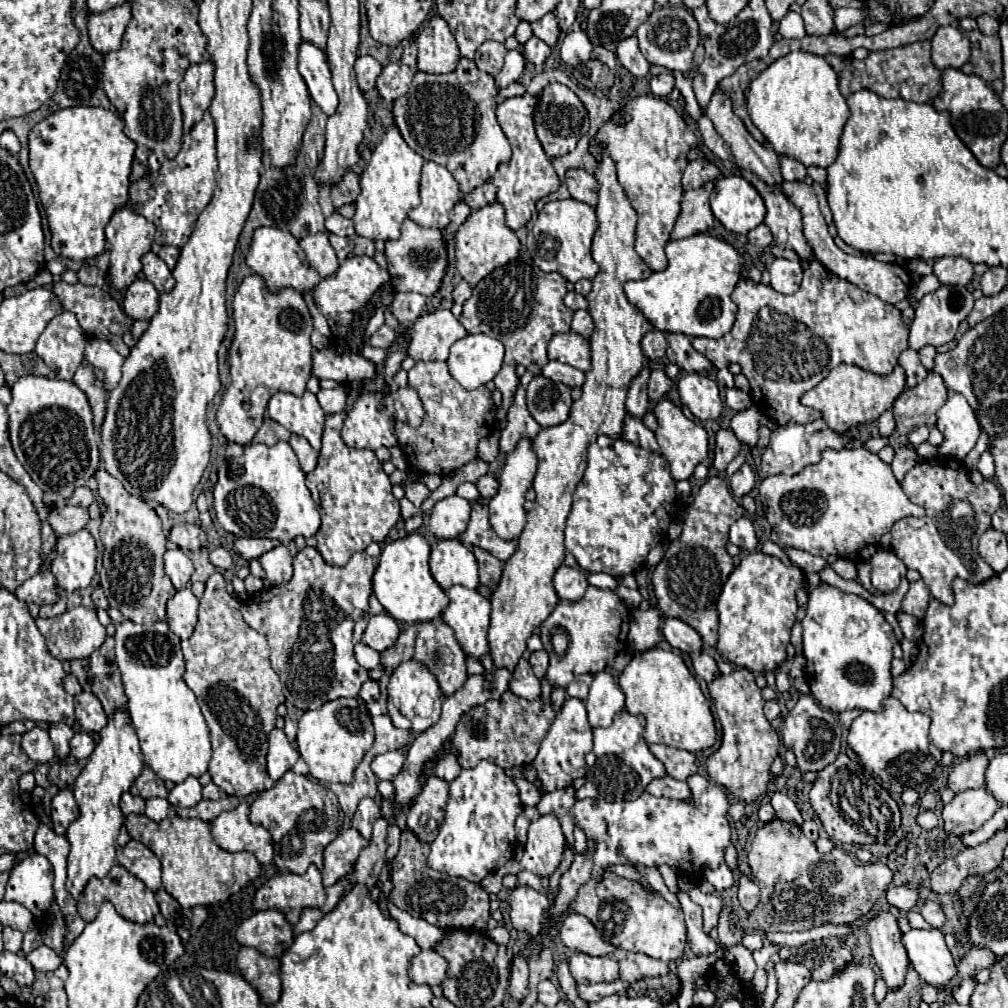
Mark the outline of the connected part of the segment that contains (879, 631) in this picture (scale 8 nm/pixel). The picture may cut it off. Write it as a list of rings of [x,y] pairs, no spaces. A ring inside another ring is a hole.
[[[823,581],[809,593],[809,607],[803,619],[803,655],[807,661],[805,679],[809,681],[813,697],[833,713],[841,713],[847,709],[883,709],[883,699],[891,695],[891,659],[895,643],[897,639],[891,625],[883,619],[879,609],[875,609],[863,597],[843,593]]]

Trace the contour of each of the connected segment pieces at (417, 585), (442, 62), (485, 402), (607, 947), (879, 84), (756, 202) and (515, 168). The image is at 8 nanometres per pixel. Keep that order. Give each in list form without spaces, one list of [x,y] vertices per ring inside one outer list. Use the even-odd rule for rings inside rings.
[[[409,533],[407,537],[389,541],[381,551],[379,565],[373,573],[371,585],[379,603],[397,621],[403,621],[403,623],[431,621],[439,617],[449,603],[449,597],[437,585],[437,581],[429,571],[429,553],[431,553],[431,547],[427,539],[419,533]]]
[[[433,15],[417,35],[419,71],[451,73],[459,61],[459,47],[443,17]]]
[[[417,361],[409,371],[409,387],[417,391],[427,417],[421,427],[407,427],[405,423],[395,425],[395,435],[401,441],[401,449],[407,463],[417,473],[451,475],[459,467],[467,465],[477,457],[477,443],[489,437],[495,427],[495,403],[487,387],[473,391],[463,389],[449,373],[445,361]]]
[[[573,911],[561,921],[559,937],[571,951],[581,951],[587,955],[611,955],[615,951],[611,943],[603,941],[603,937],[587,917]]]
[[[917,41],[885,51],[871,51],[863,61],[857,61],[853,55],[825,55],[825,59],[837,71],[839,89],[845,97],[855,91],[869,89],[881,97],[903,97],[915,103],[931,103],[941,91],[941,71],[931,63],[929,41]]]
[[[727,175],[715,181],[711,209],[725,229],[741,235],[755,229],[765,219],[765,205],[761,195],[741,175]]]
[[[525,93],[521,97],[503,99],[497,105],[497,121],[511,143],[513,157],[505,165],[497,167],[491,181],[497,185],[497,201],[507,211],[507,215],[505,215],[507,227],[513,231],[517,231],[519,227],[525,227],[529,223],[529,219],[535,213],[535,205],[541,197],[547,197],[549,193],[559,189],[559,177],[535,135],[535,127],[533,127],[535,105],[537,105],[537,97],[533,97],[529,93]]]

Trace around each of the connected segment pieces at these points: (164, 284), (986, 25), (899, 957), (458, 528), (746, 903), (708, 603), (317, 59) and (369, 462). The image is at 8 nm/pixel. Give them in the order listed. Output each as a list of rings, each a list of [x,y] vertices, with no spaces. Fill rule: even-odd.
[[[149,251],[149,253],[145,253],[141,257],[141,263],[143,263],[145,277],[155,285],[155,289],[159,293],[171,291],[171,287],[175,285],[175,279],[171,275],[171,269],[167,267],[167,263],[159,255],[155,255],[153,251]]]
[[[979,15],[977,25],[979,25],[979,31],[985,35],[997,35],[999,31],[999,21],[989,15]]]
[[[883,911],[867,923],[867,931],[875,939],[875,963],[881,971],[883,981],[887,983],[887,989],[899,989],[905,981],[909,959],[907,951],[903,951],[897,919],[891,913]]]
[[[457,495],[445,497],[435,503],[429,517],[429,531],[437,539],[457,539],[469,523],[471,503]]]
[[[745,873],[739,875],[739,903],[745,911],[753,911],[759,903],[759,887]]]
[[[709,477],[693,503],[689,505],[687,519],[683,521],[683,533],[677,541],[671,541],[667,553],[659,561],[653,571],[651,583],[657,597],[657,607],[665,617],[677,617],[685,623],[691,623],[699,635],[703,635],[703,643],[717,643],[717,609],[715,603],[723,589],[723,583],[735,569],[733,557],[727,553],[729,543],[729,527],[735,523],[745,509],[735,501],[729,491],[729,485],[721,477]]]
[[[309,41],[299,45],[299,73],[305,79],[311,99],[327,113],[333,115],[337,107],[337,93],[331,83],[327,55]]]
[[[335,413],[325,419],[323,447],[317,467],[307,473],[307,487],[321,511],[321,527],[315,533],[317,551],[329,565],[345,565],[357,551],[365,551],[369,543],[385,543],[389,531],[397,525],[399,501],[391,493],[389,475],[371,449],[351,449],[341,439],[345,413]]]

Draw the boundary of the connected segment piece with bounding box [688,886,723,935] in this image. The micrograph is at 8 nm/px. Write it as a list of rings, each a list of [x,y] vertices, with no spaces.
[[[697,886],[689,890],[688,894],[693,902],[701,906],[703,911],[703,931],[709,935],[718,925],[719,914],[723,907],[721,899],[716,893],[702,893]]]

